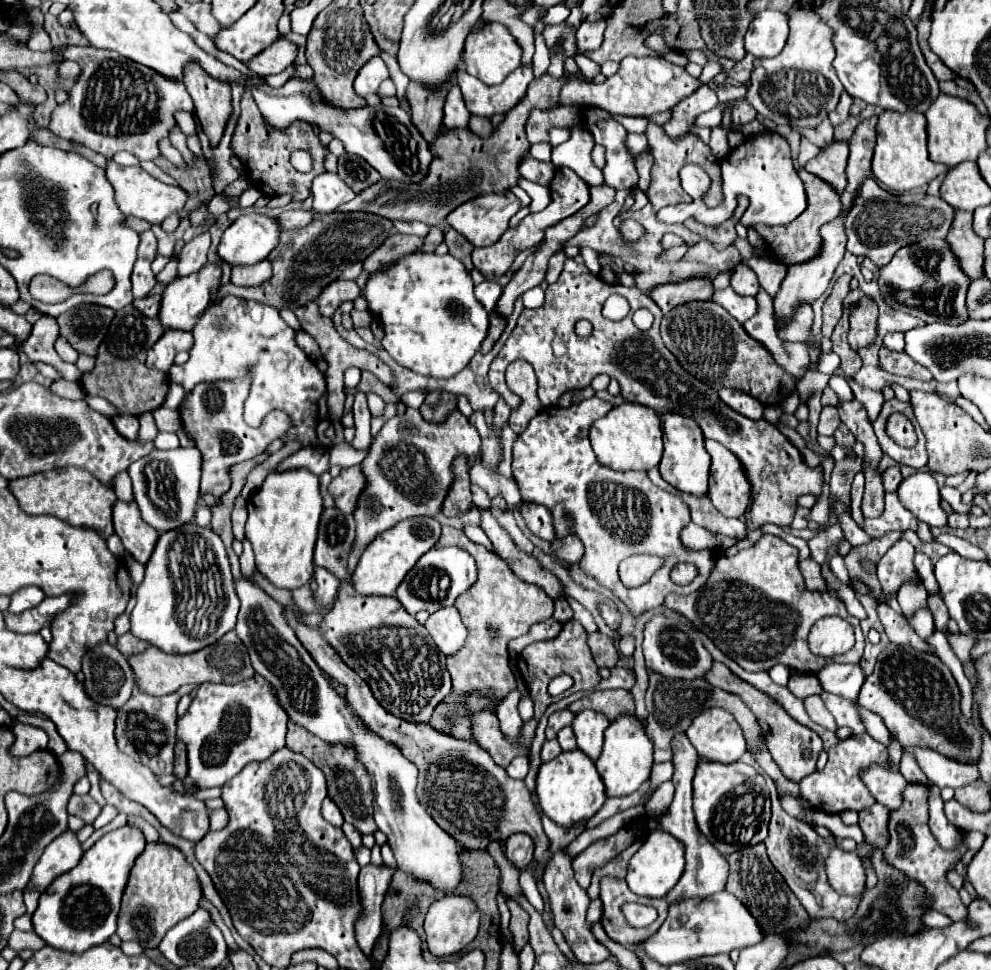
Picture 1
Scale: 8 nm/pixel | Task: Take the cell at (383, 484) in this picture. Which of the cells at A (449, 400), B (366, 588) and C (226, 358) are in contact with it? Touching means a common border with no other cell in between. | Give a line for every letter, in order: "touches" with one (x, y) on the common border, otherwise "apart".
A: touches (435, 422)
B: touches (399, 522)
C: apart

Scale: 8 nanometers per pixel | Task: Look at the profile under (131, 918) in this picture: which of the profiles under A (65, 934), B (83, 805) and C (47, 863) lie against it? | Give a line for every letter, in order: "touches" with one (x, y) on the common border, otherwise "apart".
A: touches (125, 887)
B: apart
C: apart

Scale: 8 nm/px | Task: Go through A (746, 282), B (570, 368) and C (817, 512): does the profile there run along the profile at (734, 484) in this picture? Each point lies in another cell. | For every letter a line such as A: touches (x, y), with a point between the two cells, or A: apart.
A: apart
B: touches (741, 466)
C: apart

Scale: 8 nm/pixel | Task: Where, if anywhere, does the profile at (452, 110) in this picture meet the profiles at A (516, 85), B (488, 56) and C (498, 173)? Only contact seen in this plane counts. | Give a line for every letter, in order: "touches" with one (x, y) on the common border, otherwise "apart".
A: touches (463, 98)
B: apart
C: touches (458, 128)

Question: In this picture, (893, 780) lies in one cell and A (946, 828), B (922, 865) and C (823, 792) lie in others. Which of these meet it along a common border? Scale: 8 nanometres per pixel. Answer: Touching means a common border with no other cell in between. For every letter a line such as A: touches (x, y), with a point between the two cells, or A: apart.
A: apart
B: touches (900, 799)
C: touches (863, 781)

